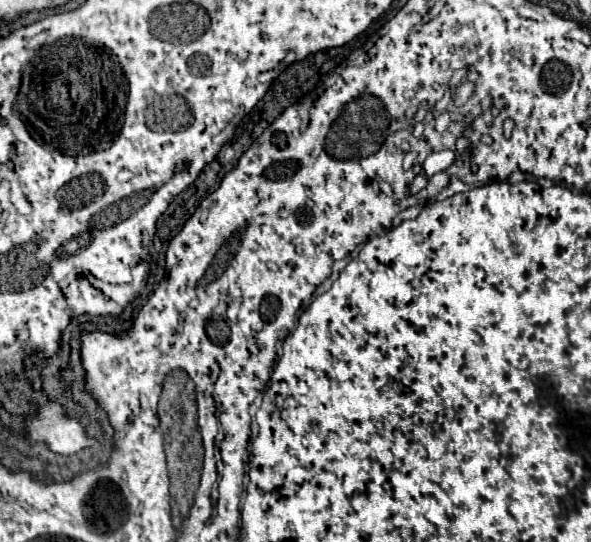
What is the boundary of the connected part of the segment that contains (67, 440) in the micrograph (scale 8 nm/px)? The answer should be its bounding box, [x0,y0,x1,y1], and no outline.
[26,401,92,453]

